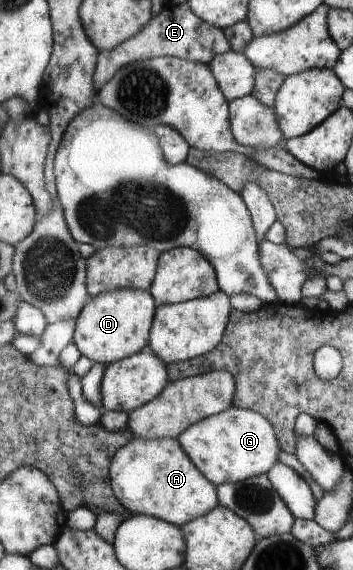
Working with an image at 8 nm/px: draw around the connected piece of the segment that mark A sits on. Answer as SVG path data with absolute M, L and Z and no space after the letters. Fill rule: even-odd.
M177 438L132 439L112 457L111 485L116 498L132 515L143 514L181 527L218 505L212 484L187 457Z

